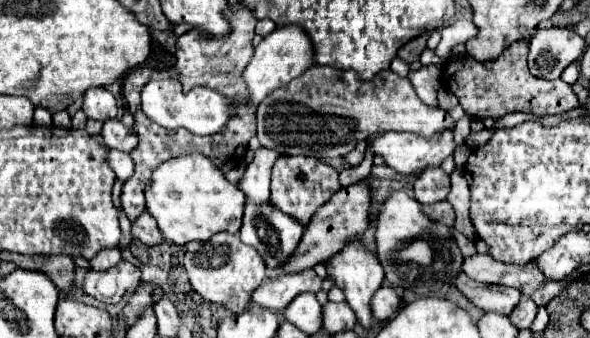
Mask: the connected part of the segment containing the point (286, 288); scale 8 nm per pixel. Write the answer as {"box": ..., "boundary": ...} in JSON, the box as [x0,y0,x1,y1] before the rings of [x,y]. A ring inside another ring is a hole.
{"box":[251,269,323,313],"boundary":[[[305,269],[301,273],[281,275],[277,279],[265,279],[253,293],[251,301],[259,307],[281,313],[297,295],[301,293],[317,293],[321,289],[323,279],[317,277],[313,269]]]}

